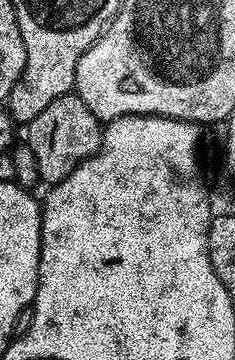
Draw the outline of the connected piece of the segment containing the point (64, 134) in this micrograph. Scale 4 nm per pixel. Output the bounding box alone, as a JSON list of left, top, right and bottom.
[25,95,104,186]

